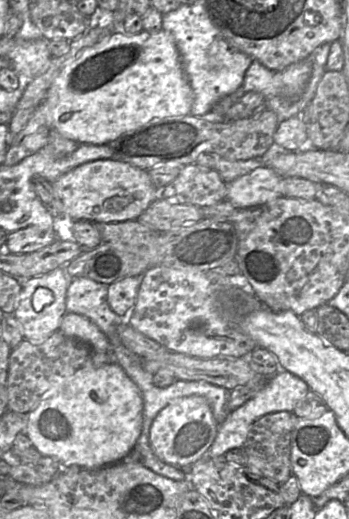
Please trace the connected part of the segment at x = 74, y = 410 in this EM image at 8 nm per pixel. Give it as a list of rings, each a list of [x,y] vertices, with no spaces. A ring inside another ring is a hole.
[[[115,362],[100,367],[83,368],[68,379],[59,379],[45,393],[36,407],[27,413],[25,434],[43,456],[55,458],[62,468],[101,469],[128,457],[141,434],[143,398],[138,386]]]

